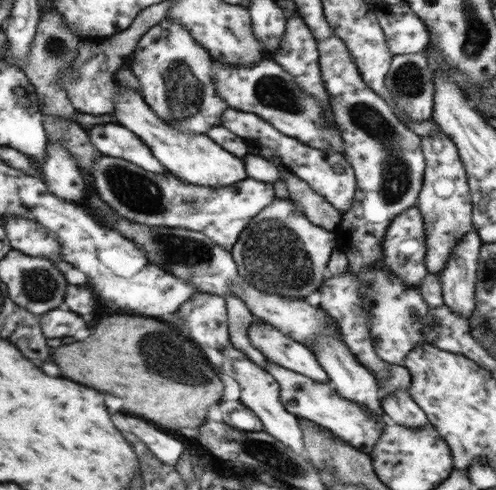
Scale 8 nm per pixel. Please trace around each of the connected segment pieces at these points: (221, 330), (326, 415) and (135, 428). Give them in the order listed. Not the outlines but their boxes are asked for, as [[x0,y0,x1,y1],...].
[[177,292,230,351],[265,360,391,455],[129,418,184,465]]

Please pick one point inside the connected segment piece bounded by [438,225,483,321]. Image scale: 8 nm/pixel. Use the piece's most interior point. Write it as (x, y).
(457, 280)

